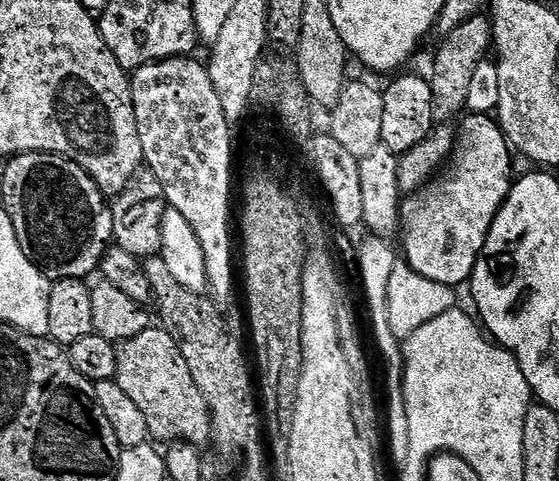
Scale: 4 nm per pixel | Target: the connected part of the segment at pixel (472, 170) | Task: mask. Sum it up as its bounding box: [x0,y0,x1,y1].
[400,113,514,287]

